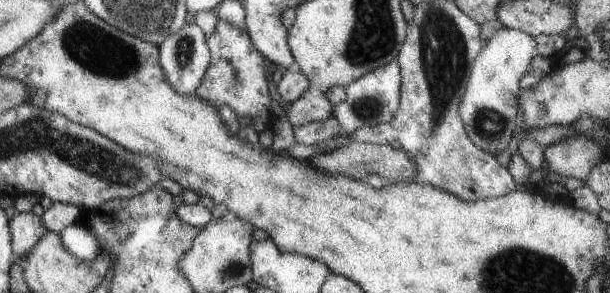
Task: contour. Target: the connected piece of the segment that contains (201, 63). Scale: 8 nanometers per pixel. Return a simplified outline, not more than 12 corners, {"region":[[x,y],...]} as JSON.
{"region":[[184,24],[158,48],[172,89],[195,95],[211,59],[205,35]]}

